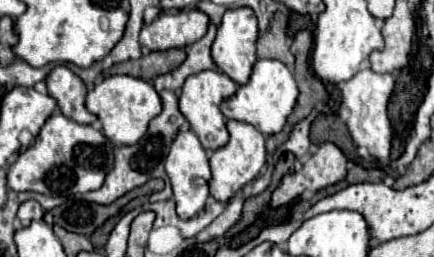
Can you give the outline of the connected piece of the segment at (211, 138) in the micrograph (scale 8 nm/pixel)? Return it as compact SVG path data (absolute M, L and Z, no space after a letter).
M202 70L198 74L192 74L186 78L180 94L180 112L190 122L192 132L200 138L202 146L206 150L218 150L228 142L228 130L226 130L226 118L220 112L220 104L226 96L232 96L236 92L236 82L228 78L222 72L216 70Z

